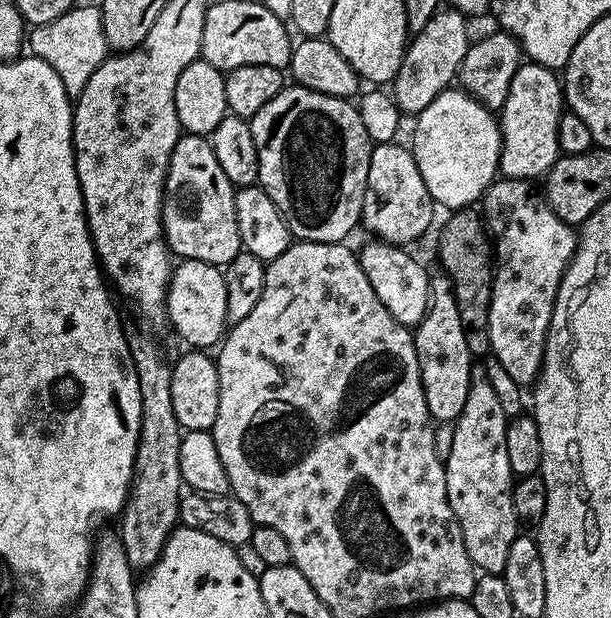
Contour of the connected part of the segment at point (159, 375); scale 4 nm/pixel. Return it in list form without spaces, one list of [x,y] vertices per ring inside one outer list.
[[[128,333],[127,343],[141,388],[141,432],[129,508],[124,509],[118,519],[117,533],[132,570],[146,572],[161,556],[169,536],[180,525],[179,500],[185,490],[181,476],[183,434],[177,416],[173,416],[173,400],[169,389],[172,363],[166,362],[158,344],[143,334]]]

